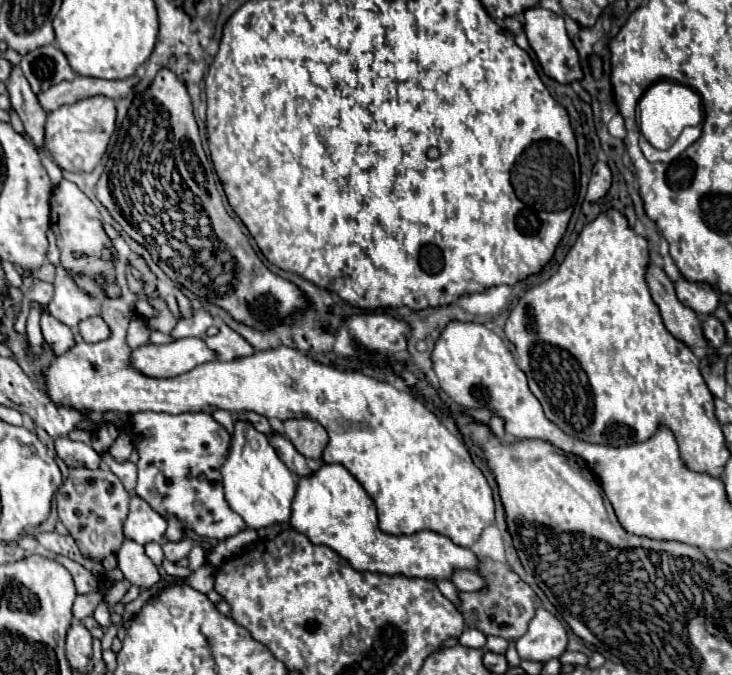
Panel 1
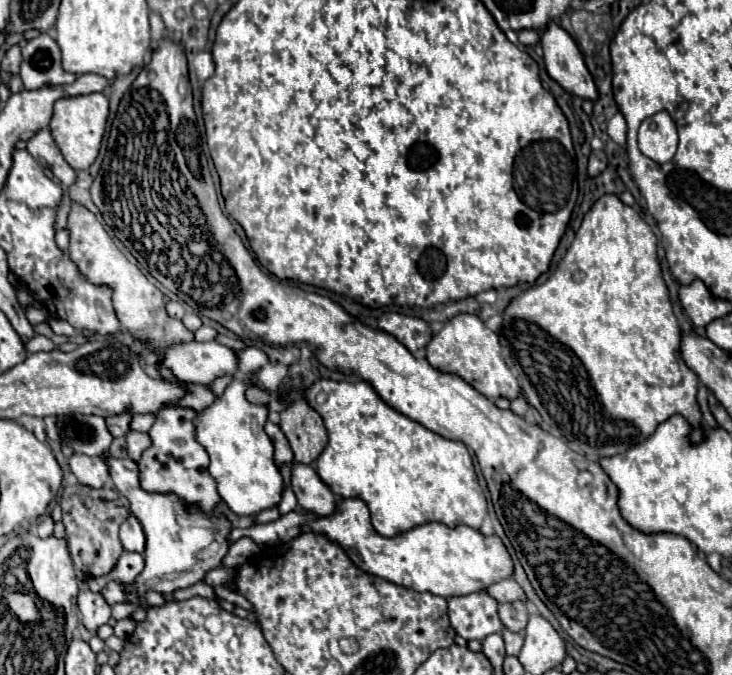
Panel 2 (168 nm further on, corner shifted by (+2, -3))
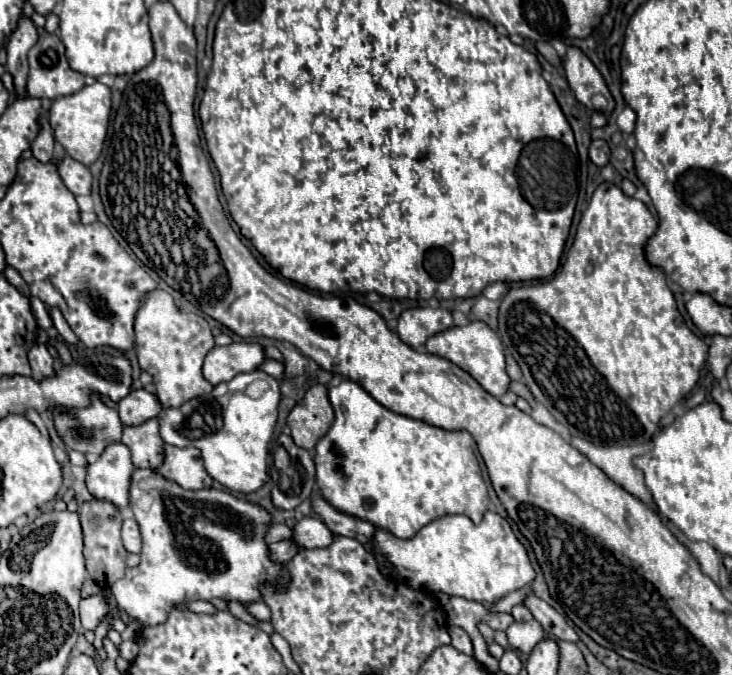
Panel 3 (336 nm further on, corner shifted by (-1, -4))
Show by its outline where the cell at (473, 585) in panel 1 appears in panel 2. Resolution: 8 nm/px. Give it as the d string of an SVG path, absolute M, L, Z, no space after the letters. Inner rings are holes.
M510 578L500 580L500 582L492 584L492 586L488 586L484 592L486 592L488 596L492 596L496 602L514 602L514 600L526 600L526 596L524 596L522 588L520 588L520 586L518 586L514 580L510 580Z

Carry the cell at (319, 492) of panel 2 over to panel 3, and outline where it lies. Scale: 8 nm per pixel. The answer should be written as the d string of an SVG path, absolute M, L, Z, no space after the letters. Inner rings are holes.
M317 495L313 499L313 507L315 507L317 515L323 519L323 523L333 533L345 535L345 537L351 537L351 539L357 539L363 545L373 543L373 535L377 533L377 527L375 525L371 525L367 521L361 521L357 517L351 517L351 515L339 513L337 509L329 507L329 503L325 503L325 499L321 499L321 495Z

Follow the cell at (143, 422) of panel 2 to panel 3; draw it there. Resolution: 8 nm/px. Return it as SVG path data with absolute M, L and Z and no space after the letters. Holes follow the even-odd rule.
M161 289L149 293L145 305L141 305L135 315L135 351L137 351L139 367L141 367L141 371L145 371L153 377L155 393L159 387L159 401L163 407L179 407L181 403L185 403L197 395L205 395L213 389L213 385L203 377L203 371L201 371L205 355L213 347L215 347L215 339L213 339L209 323L201 315L179 311L173 297Z

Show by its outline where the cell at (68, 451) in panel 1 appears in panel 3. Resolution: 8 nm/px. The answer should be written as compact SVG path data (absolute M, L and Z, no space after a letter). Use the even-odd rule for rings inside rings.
M111 443L87 467L87 487L99 501L109 501L115 507L129 505L129 487L133 475L131 451L123 443Z

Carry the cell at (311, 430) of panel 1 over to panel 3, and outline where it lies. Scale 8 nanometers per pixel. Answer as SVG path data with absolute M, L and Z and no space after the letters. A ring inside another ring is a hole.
M313 385L287 417L293 441L303 449L313 449L333 423L333 407L325 385Z

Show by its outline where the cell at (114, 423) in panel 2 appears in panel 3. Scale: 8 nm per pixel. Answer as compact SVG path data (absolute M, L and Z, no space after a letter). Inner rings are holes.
M139 387L139 389L133 389L125 399L119 401L117 411L119 411L123 425L139 425L147 419L159 417L161 403L155 393Z

